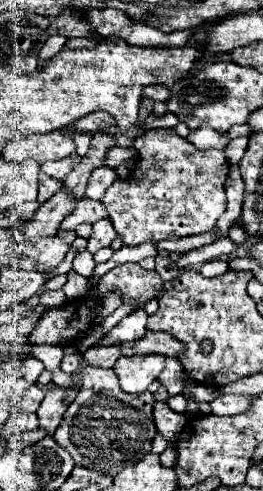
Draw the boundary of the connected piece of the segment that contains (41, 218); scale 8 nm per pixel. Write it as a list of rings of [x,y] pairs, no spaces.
[[[61,187],[49,201],[45,201],[39,207],[39,213],[35,213],[35,221],[31,225],[21,227],[21,233],[29,241],[37,241],[39,237],[55,235],[59,223],[69,213],[73,213],[73,209],[77,207],[77,203],[79,203],[79,199],[73,193],[69,193],[67,187]]]

